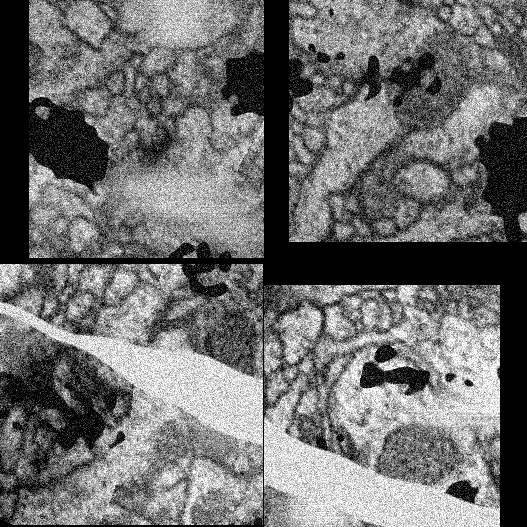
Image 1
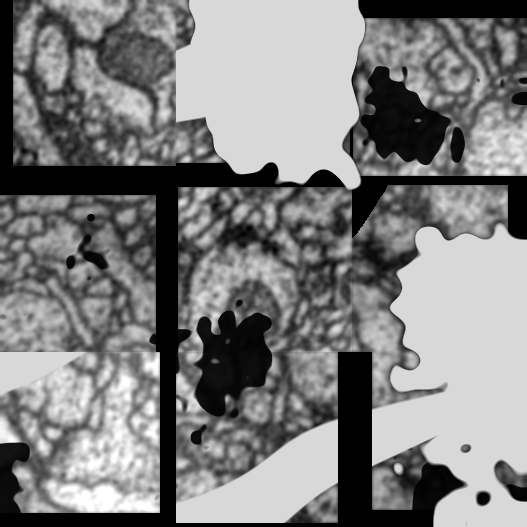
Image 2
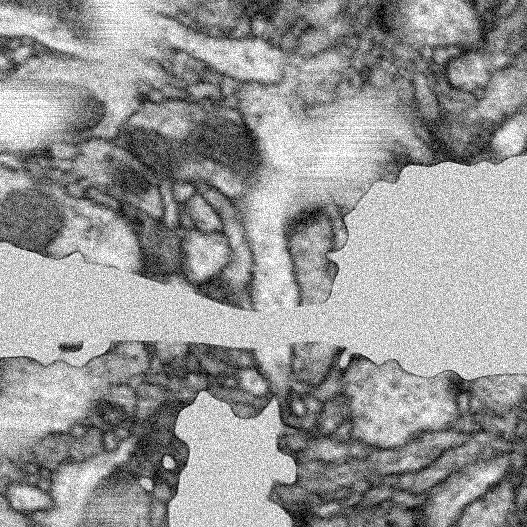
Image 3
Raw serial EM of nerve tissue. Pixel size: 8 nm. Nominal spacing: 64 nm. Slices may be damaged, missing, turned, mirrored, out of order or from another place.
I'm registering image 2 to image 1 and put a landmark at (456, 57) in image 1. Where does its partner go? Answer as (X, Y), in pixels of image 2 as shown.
(158, 73)

